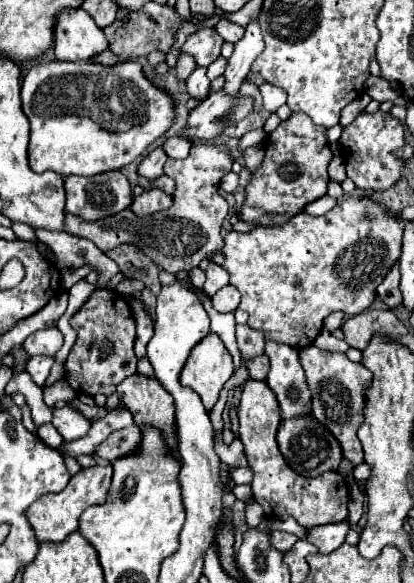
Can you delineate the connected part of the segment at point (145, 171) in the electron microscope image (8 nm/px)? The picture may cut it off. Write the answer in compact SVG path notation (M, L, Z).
M158 146L156 150L152 150L152 152L142 160L142 164L138 166L138 174L142 174L144 178L162 176L162 166L164 166L166 160L168 160L168 154L164 154L164 148Z

